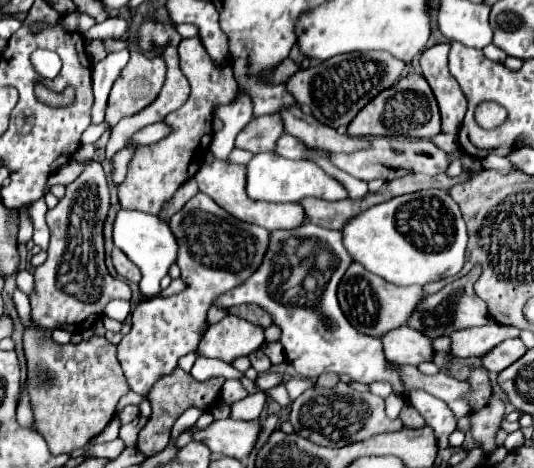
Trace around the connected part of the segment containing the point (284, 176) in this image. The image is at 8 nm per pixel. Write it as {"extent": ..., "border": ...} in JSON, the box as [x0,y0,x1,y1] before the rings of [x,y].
{"extent":[245,152,347,202],"border":[[[267,152],[267,154],[255,154],[245,168],[247,168],[247,196],[251,200],[299,202],[301,198],[307,196],[323,198],[323,200],[347,198],[347,190],[309,160],[287,160],[277,156],[275,152]]]}

